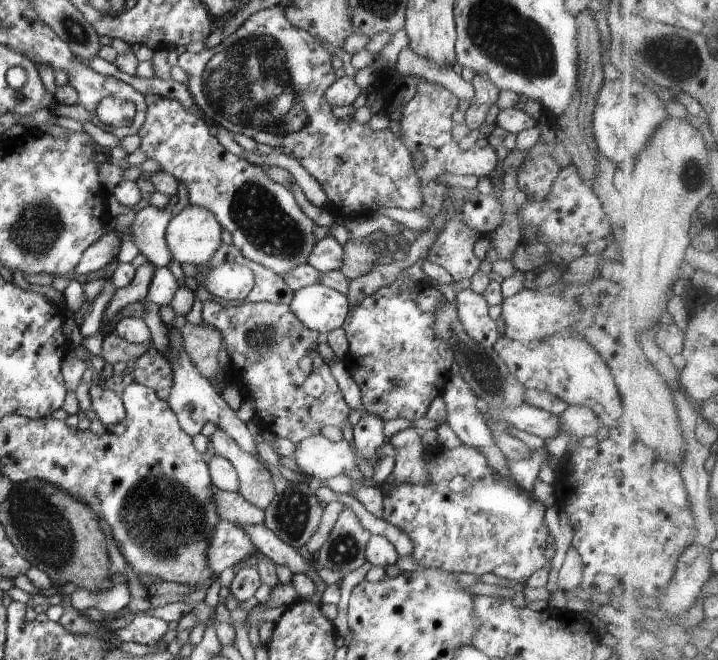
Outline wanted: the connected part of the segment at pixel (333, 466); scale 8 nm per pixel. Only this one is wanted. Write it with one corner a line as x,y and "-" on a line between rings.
320,433
302,440
291,458
300,468
302,477
314,477
325,482
328,478
344,476
352,470
357,472
355,447
350,444
352,442
345,438
333,442

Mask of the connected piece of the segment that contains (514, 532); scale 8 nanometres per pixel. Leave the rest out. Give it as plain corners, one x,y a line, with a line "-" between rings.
462,444
452,450
435,446
435,454
426,461
430,484
400,484
384,494
384,517
406,533
414,544
412,556
420,567
440,568
452,573
472,573
477,577
491,573
513,584
525,584
534,572
551,569
544,553
548,547
548,528
544,524
547,508
534,495
512,480
500,476
475,448

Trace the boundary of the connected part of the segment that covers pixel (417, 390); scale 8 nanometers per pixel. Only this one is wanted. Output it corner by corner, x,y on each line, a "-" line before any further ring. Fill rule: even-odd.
398,276
392,284
382,287
350,308
344,326
341,327
349,343
344,364
360,387
364,412
372,412
382,421
418,420
425,417
433,400
442,396
451,376
454,356
436,336
432,326
436,320
434,312
446,302
445,297
431,286
429,279
411,281

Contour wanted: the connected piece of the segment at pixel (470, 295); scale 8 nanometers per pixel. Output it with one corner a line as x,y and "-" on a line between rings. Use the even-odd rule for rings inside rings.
467,289
456,296
455,304
460,322
468,336
482,344
483,348
493,349
501,335
496,322
490,318
490,306
483,296

